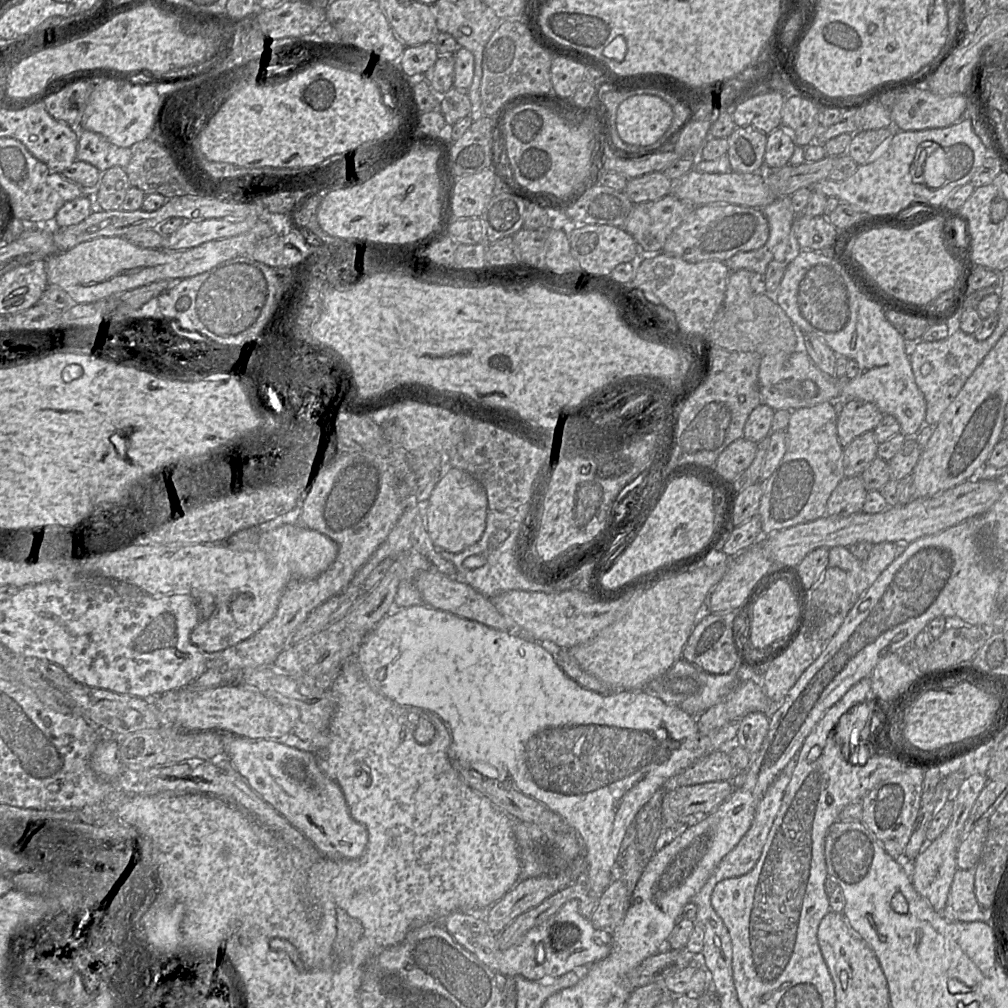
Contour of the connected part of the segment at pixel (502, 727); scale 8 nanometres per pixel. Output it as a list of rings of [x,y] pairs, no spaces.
[[[424,604],[392,610],[367,635],[355,659],[366,680],[377,692],[398,705],[407,706],[414,711],[424,712],[428,716],[427,718],[419,718],[413,724],[416,740],[430,743],[435,736],[436,725],[438,733],[441,734],[443,745],[448,745],[450,760],[456,760],[467,765],[474,763],[477,767],[478,762],[486,763],[495,767],[501,775],[505,771],[507,778],[513,782],[519,791],[535,798],[550,810],[562,816],[582,840],[584,857],[587,862],[586,877],[589,880],[589,888],[593,895],[599,898],[617,877],[617,857],[620,846],[636,814],[648,803],[658,789],[700,759],[715,751],[726,751],[729,754],[729,749],[726,746],[735,743],[740,726],[740,720],[733,720],[708,735],[702,735],[698,729],[697,717],[686,713],[677,706],[666,703],[646,690],[613,690],[610,694],[600,694],[581,686],[567,676],[552,654],[536,641]]]

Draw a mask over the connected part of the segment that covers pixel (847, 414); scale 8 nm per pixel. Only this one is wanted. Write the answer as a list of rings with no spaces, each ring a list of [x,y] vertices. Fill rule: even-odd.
[[[853,399],[847,401],[837,417],[837,434],[843,448],[855,438],[874,431],[884,414],[869,402]]]

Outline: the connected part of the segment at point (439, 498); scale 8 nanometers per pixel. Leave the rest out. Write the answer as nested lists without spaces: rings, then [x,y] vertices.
[[[447,467],[425,505],[426,526],[437,550],[458,553],[476,543],[485,529],[488,509],[482,485],[468,473]]]

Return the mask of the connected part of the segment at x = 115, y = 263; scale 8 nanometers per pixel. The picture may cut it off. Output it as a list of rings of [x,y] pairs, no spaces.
[[[260,221],[246,233],[208,241],[182,251],[141,248],[124,237],[97,237],[66,252],[49,256],[45,260],[48,286],[64,290],[73,304],[93,303],[156,281],[185,279],[210,271],[225,261],[247,256],[247,252],[260,241],[274,234],[275,230],[269,222]]]

